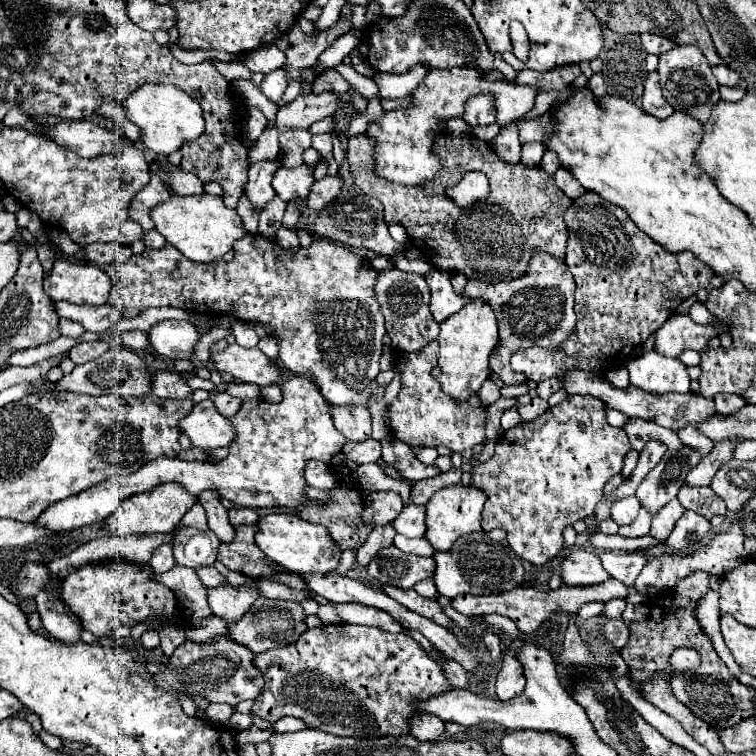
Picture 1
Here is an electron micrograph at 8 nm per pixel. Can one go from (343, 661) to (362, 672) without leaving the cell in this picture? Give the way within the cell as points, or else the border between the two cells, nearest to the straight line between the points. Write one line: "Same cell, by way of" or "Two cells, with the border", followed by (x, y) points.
Same cell, by way of (352, 671)

